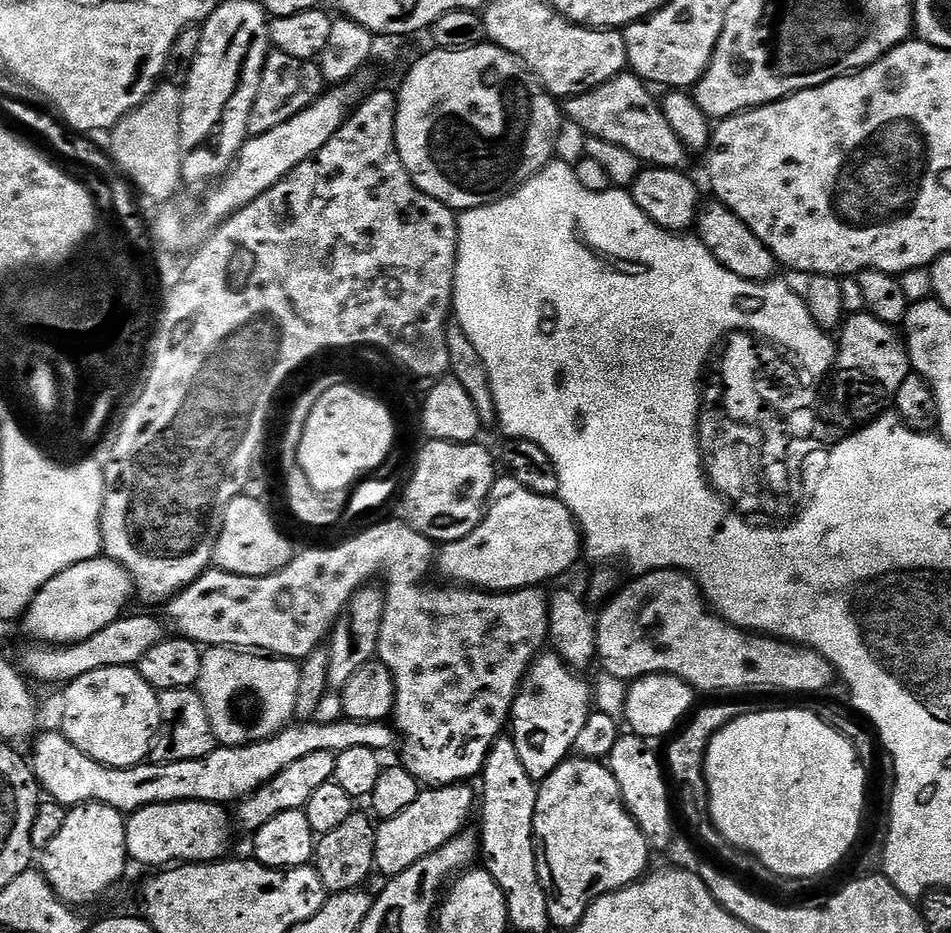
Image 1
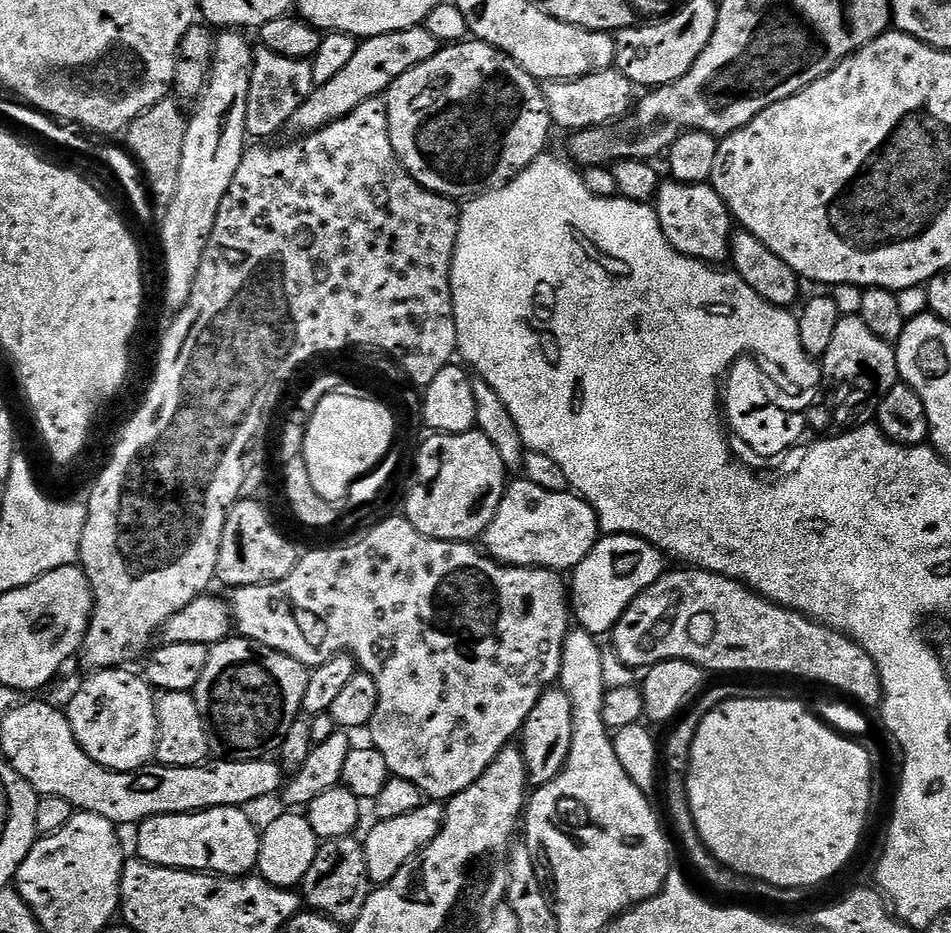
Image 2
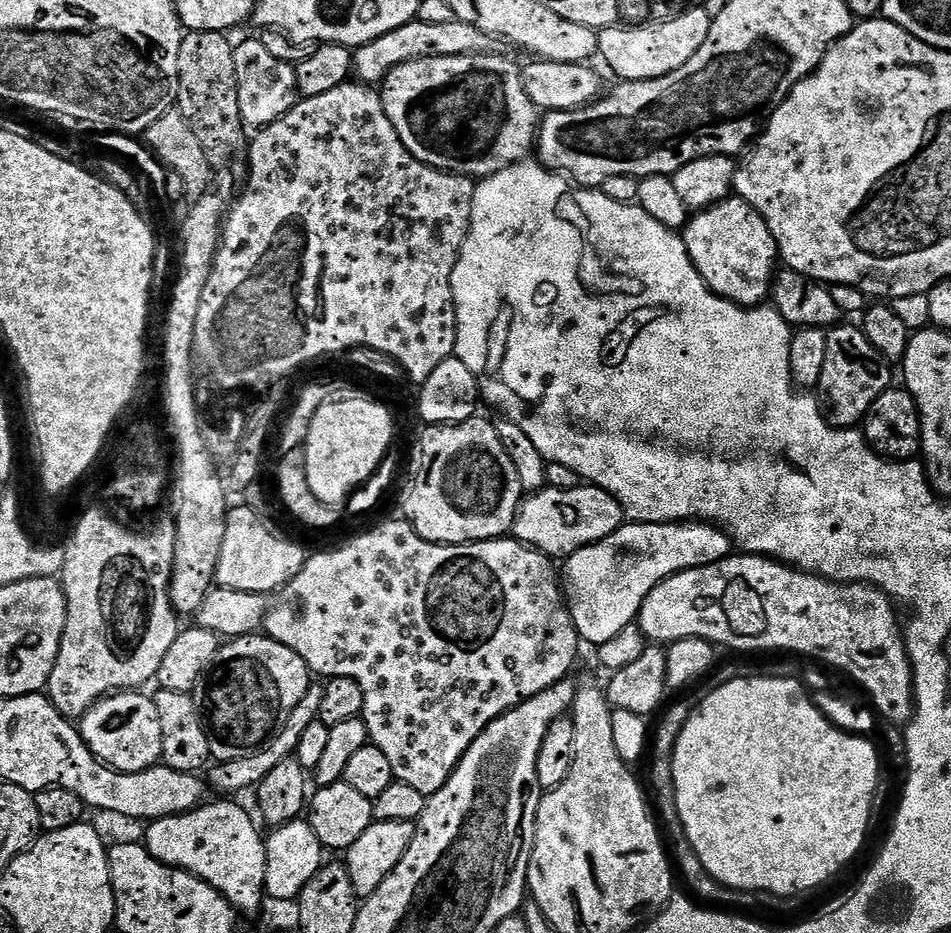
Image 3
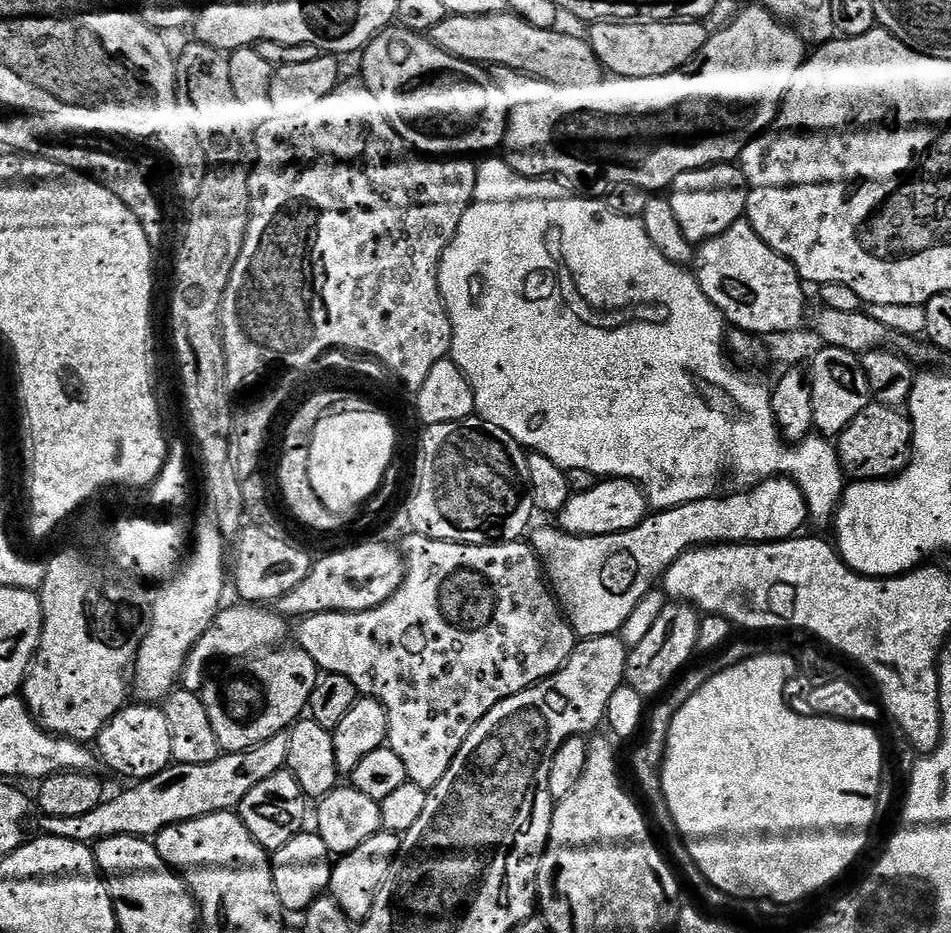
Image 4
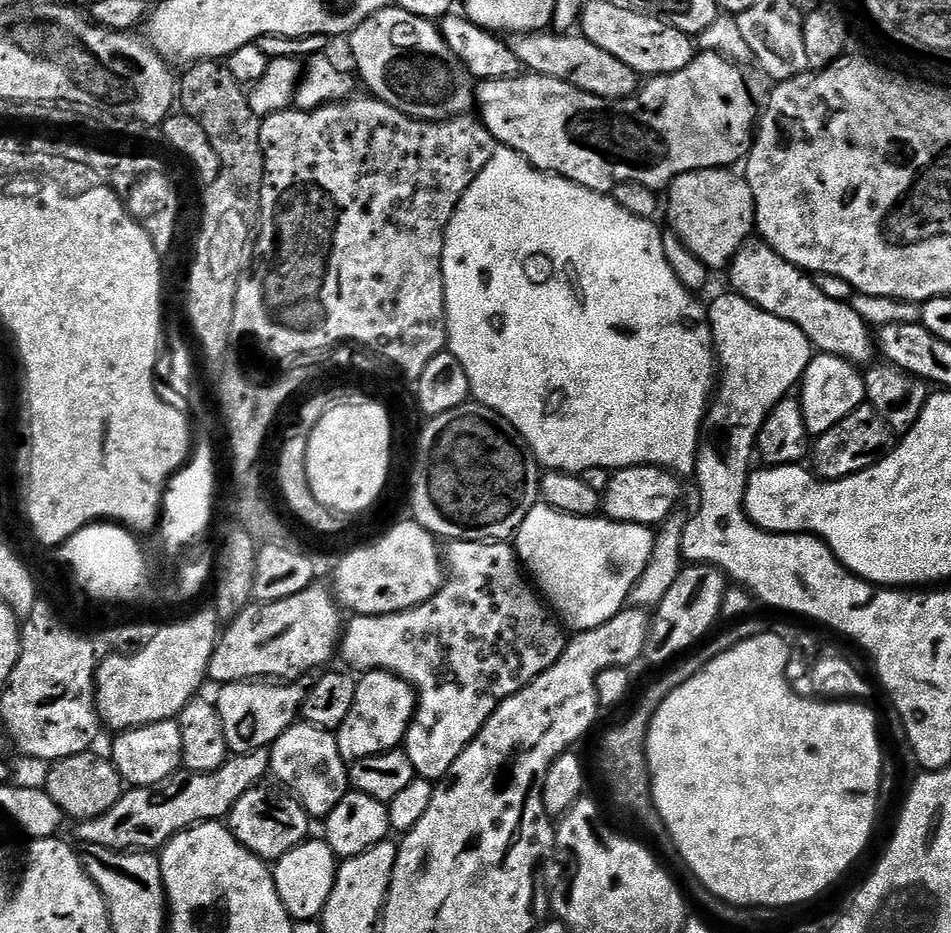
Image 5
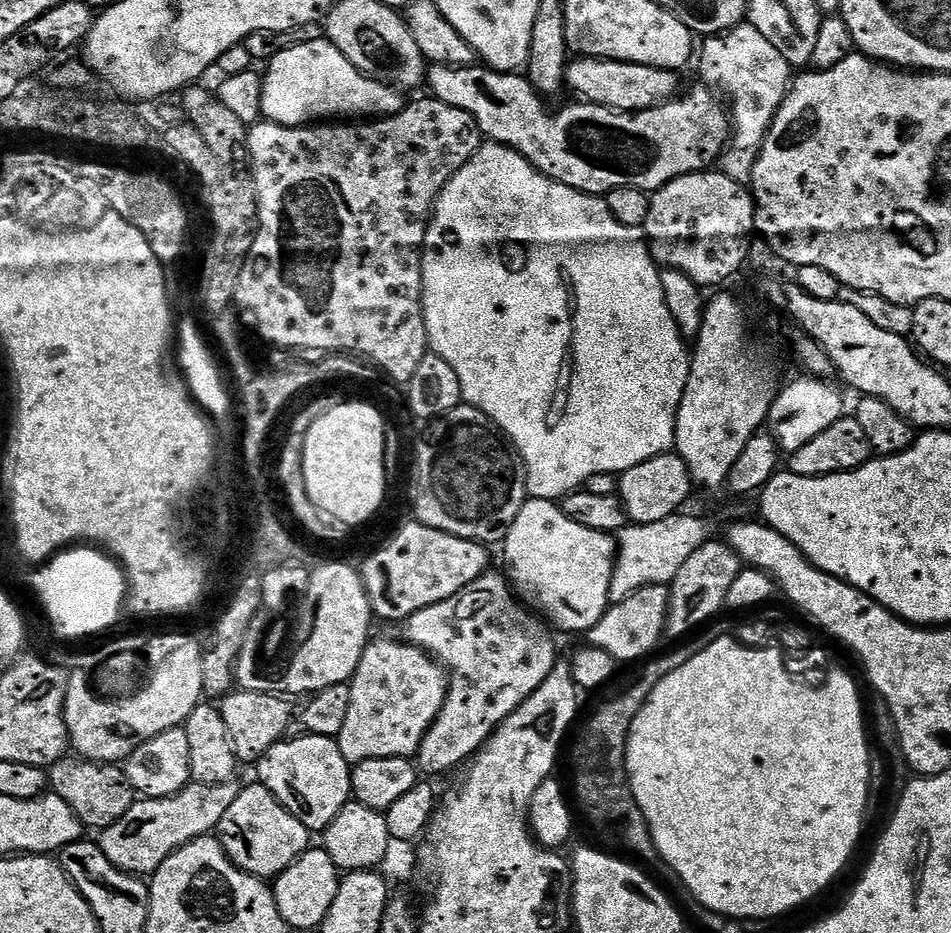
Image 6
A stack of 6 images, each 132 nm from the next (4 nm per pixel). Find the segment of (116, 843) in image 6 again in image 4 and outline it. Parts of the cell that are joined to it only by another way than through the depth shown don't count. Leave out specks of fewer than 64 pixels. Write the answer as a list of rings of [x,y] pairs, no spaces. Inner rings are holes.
[[[279,732],[274,738],[270,738],[245,752],[224,752],[214,762],[206,762],[206,766],[186,766],[185,764],[173,763],[157,776],[151,776],[149,780],[141,780],[128,786],[132,788],[118,793],[113,800],[111,798],[105,799],[97,808],[90,810],[90,814],[78,814],[78,818],[41,815],[38,820],[38,828],[45,836],[70,838],[74,842],[86,845],[91,845],[98,840],[105,840],[111,836],[155,838],[162,829],[175,824],[181,824],[187,820],[197,820],[215,812],[230,812],[239,809],[246,794],[250,794],[250,790],[254,790],[254,786],[258,786],[258,782],[266,782],[266,778],[270,778],[270,774],[285,771],[289,754],[290,738],[288,732]]]

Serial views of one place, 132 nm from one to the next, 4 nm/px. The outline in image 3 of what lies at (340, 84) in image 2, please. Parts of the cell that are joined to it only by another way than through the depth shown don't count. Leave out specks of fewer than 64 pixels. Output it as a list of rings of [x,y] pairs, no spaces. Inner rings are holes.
[[[417,18],[406,26],[398,26],[398,30],[390,30],[390,34],[382,34],[382,38],[374,38],[374,42],[355,49],[352,67],[359,83],[376,86],[390,70],[411,60],[439,56],[483,56],[491,53],[495,44],[498,44],[497,37],[478,30],[478,26],[470,26],[470,22],[455,19],[450,22],[431,23]]]

